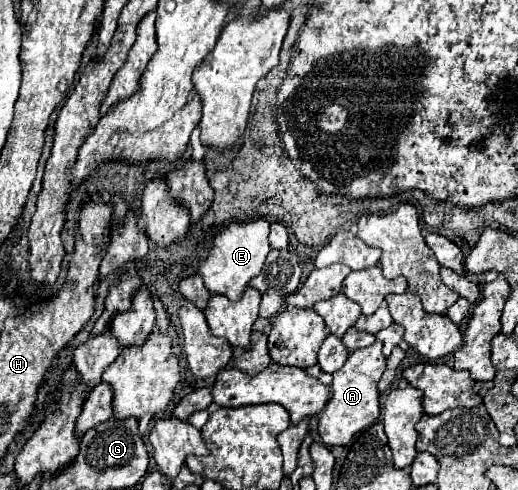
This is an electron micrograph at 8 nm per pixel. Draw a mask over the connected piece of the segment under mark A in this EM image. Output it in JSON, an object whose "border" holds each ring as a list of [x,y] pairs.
{"border":[[[373,342],[367,348],[359,348],[349,354],[345,366],[333,374],[331,398],[319,418],[319,436],[325,446],[345,446],[357,432],[367,430],[379,418],[379,392],[377,382],[385,370],[385,356],[381,342]]]}

